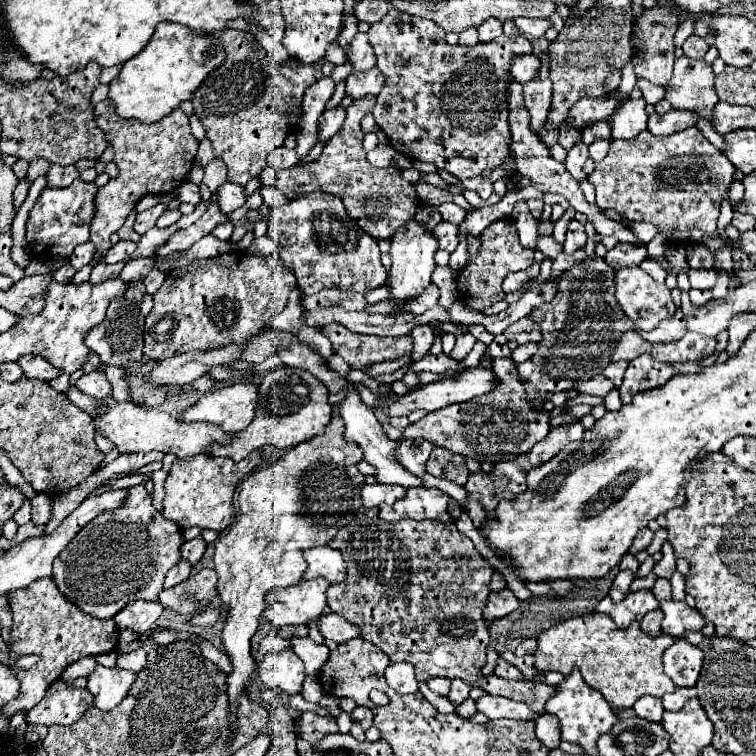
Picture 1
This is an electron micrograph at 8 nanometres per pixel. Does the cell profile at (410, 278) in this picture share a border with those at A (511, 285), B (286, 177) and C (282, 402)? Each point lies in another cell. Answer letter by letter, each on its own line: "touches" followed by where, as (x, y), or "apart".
A: apart
B: touches (401, 225)
C: apart

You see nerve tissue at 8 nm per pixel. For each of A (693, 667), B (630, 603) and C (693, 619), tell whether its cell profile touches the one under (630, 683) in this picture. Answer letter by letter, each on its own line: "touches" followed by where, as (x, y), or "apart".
A: touches (663, 664)
B: touches (615, 622)
C: touches (669, 634)

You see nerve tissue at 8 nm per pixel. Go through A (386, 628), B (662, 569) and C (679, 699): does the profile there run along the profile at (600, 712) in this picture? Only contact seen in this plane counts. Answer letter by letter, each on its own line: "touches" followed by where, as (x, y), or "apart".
A: touches (548, 699)
B: apart
C: apart

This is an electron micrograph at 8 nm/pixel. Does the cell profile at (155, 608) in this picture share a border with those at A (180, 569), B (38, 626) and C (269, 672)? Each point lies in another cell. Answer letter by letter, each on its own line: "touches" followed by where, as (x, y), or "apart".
A: apart
B: touches (115, 623)
C: apart

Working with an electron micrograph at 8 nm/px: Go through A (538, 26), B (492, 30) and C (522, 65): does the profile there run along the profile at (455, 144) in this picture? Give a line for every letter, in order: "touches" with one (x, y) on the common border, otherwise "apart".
A: touches (525, 36)
B: touches (491, 40)
C: touches (514, 57)

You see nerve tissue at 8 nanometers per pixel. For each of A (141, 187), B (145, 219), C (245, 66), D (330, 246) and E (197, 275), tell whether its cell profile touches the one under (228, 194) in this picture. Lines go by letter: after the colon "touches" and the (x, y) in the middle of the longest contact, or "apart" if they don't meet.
A: apart
B: apart
C: touches (235, 183)
D: apart
E: apart

